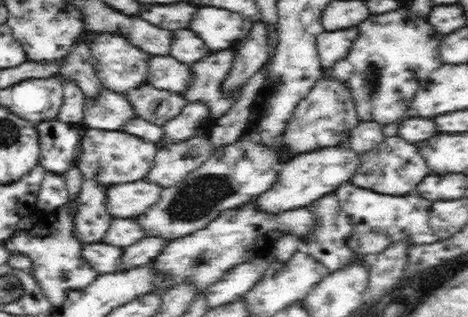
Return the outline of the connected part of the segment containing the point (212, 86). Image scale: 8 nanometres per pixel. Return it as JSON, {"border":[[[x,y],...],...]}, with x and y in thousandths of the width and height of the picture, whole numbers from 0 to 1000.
{"border":[[[470,158],[436,180],[432,192],[406,202],[415,221],[415,262],[393,303],[402,322],[432,315],[449,341],[451,382],[487,363],[500,325],[517,306],[517,271],[504,281],[481,281],[481,256],[498,227],[502,158]]]}

